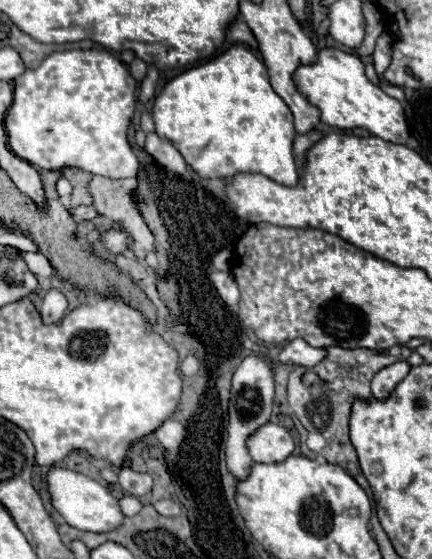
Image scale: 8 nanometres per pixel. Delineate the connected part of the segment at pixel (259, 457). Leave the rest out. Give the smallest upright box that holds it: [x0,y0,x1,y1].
[248,422,296,464]

